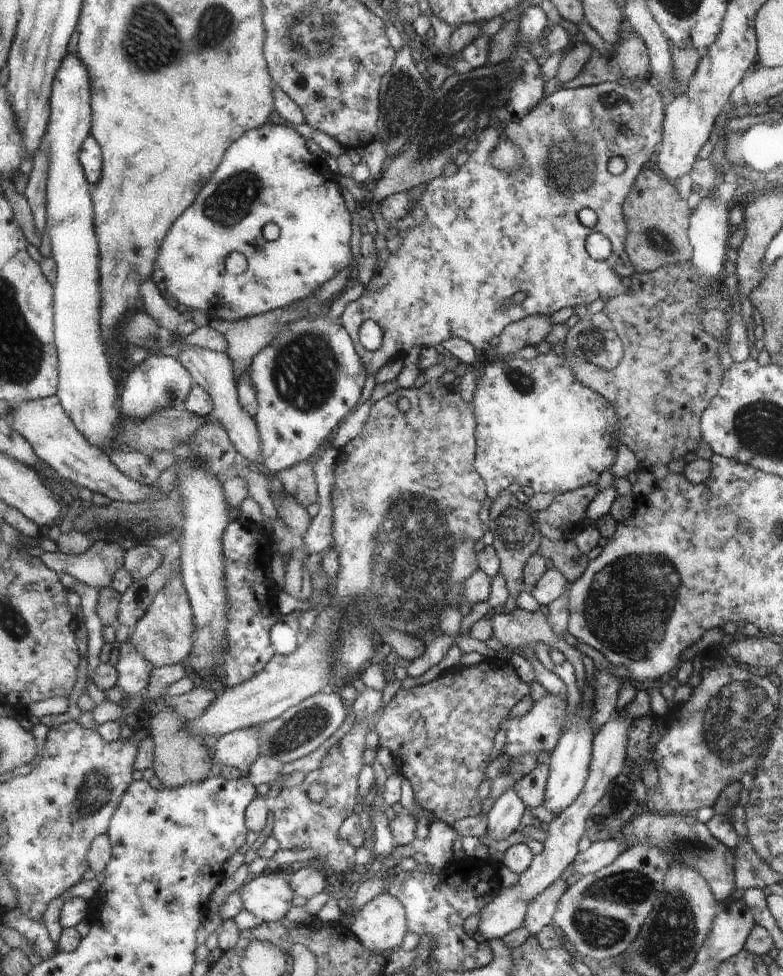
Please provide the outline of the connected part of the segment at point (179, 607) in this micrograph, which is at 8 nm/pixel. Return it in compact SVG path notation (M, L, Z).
M175 575L168 585L158 594L155 604L150 606L145 618L132 631L131 638L136 647L156 667L178 665L186 660L195 648L196 643L195 612L191 606L183 576Z

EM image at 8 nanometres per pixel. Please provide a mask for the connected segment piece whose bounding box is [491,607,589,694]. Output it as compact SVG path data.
M515 608L510 614L496 614L492 619L494 637L504 646L522 646L523 644L543 642L550 649L557 649L575 671L576 685L582 694L589 686L583 664L584 654L567 644L550 627L547 618L540 611L532 614Z

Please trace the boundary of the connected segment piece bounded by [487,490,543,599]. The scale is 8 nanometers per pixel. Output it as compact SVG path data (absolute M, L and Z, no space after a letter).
M508 490L501 493L490 506L490 520L487 522L489 531L493 535L492 546L499 559L501 575L505 579L505 586L510 598L518 599L520 592L527 591L524 583L523 569L530 556L538 552L542 546L543 537L536 532L535 514L527 504L520 503Z

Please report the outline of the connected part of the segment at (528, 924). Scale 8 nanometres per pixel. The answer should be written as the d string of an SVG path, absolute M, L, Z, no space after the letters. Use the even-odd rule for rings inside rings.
M559 879L527 905L528 909L523 926L530 935L536 935L544 926L552 924L552 918L557 910L557 905L566 890L568 890L566 885L566 882Z

